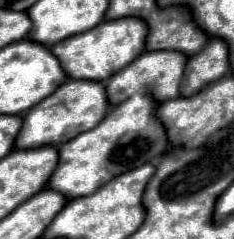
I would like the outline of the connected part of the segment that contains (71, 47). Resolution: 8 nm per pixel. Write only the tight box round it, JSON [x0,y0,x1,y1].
[51,17,149,81]

